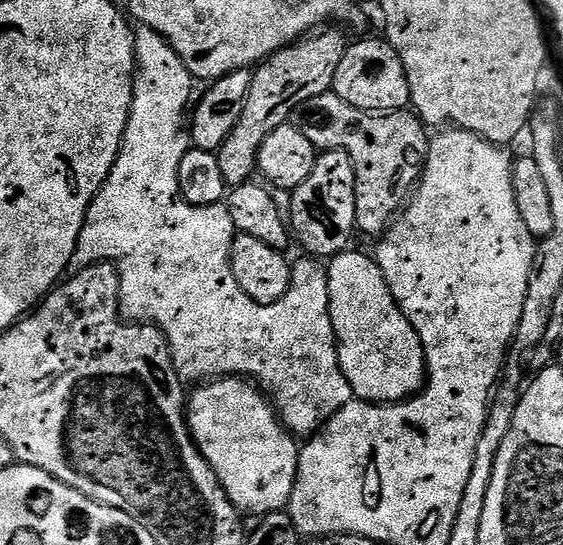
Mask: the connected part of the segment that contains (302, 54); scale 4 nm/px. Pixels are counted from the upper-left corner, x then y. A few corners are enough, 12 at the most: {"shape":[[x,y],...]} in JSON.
{"shape":[[335,26],[254,69],[217,153],[227,186],[257,172],[261,142],[334,89],[349,47]]}

